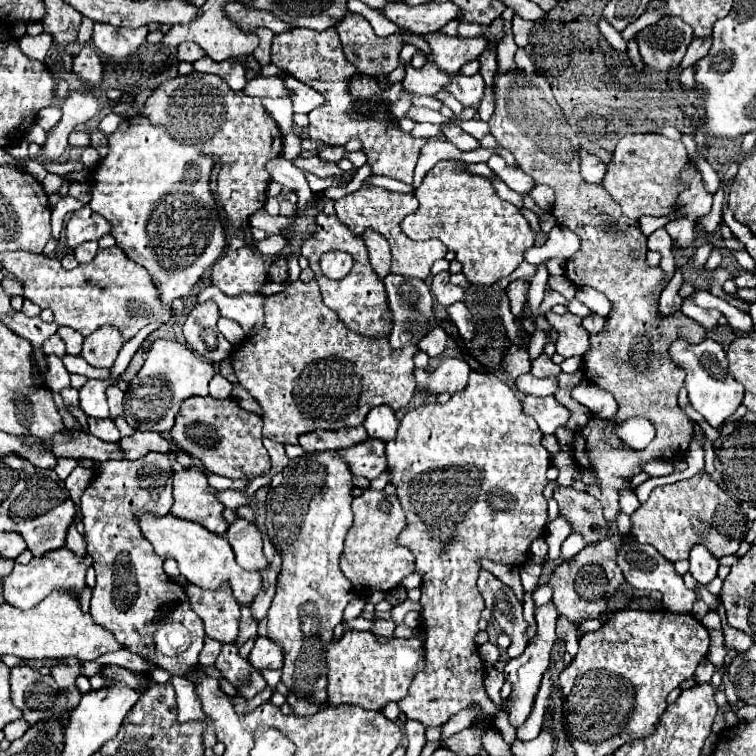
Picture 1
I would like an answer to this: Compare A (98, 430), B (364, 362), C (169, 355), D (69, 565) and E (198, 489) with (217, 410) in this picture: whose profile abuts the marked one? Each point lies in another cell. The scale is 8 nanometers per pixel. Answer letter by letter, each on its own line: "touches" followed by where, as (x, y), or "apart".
A: apart
B: touches (262, 426)
C: touches (181, 405)
D: apart
E: touches (202, 465)

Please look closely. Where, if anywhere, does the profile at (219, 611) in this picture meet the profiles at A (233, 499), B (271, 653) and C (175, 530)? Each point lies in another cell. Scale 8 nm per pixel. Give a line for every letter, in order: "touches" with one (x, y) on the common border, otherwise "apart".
A: apart
B: apart
C: touches (217, 589)

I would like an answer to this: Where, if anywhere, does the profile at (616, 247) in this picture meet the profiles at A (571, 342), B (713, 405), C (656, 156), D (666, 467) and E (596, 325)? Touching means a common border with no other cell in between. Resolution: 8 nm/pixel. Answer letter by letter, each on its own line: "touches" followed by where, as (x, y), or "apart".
A: touches (589, 347)
B: touches (673, 359)
C: touches (618, 203)
D: touches (653, 459)
E: touches (601, 329)

